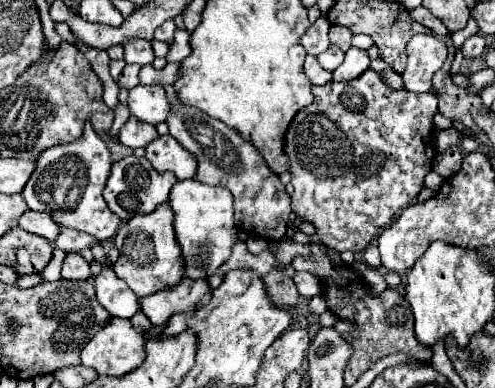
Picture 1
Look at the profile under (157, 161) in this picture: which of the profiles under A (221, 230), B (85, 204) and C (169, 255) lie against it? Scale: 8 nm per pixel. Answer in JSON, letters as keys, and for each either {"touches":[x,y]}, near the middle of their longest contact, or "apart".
{"A":{"touches":[186,178]},"B":"apart","C":"apart"}

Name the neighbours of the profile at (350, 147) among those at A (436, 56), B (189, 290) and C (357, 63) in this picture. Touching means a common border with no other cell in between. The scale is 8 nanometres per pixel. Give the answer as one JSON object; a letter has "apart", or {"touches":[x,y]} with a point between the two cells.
{"A":{"touches":[416,92]},"B":"apart","C":{"touches":[352,78]}}

